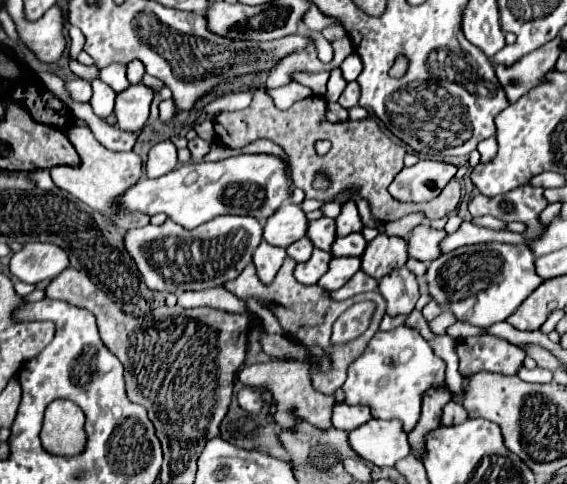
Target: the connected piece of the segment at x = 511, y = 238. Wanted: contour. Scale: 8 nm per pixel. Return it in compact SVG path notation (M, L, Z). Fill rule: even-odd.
M463 222L457 232L449 234L443 240L443 252L451 252L451 250L465 246L465 244L479 244L479 242L493 242L493 240L497 240L497 242L525 242L523 234L513 234L507 230L489 230L489 228L479 228L471 222Z

